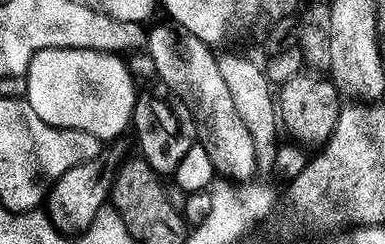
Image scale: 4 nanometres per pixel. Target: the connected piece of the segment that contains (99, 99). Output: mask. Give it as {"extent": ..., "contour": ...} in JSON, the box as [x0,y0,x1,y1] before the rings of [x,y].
{"extent":[24,47,138,141],"contour":[[[47,47],[30,61],[24,82],[24,92],[28,104],[46,121],[55,127],[78,129],[90,133],[101,141],[112,141],[124,130],[129,130],[132,122],[132,110],[138,98],[137,80],[132,78],[128,64],[119,54],[107,51],[91,51],[77,47]]]}

